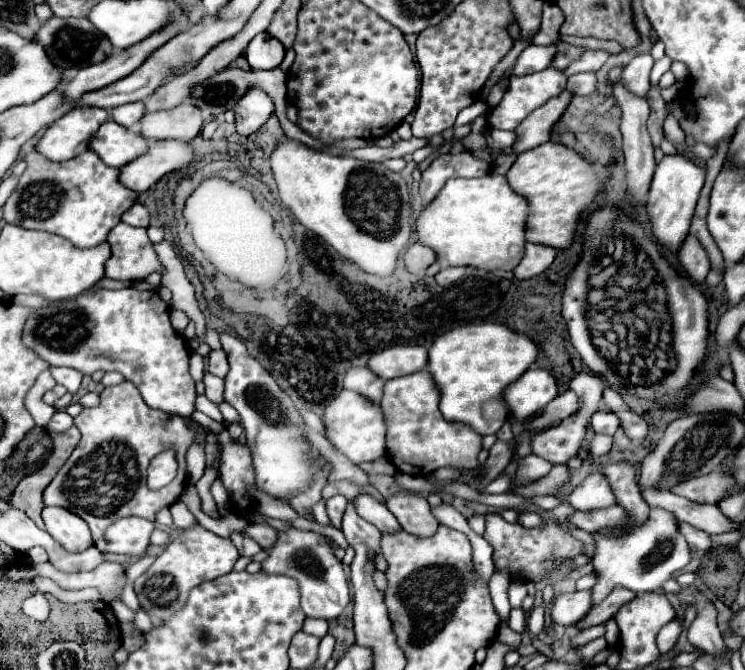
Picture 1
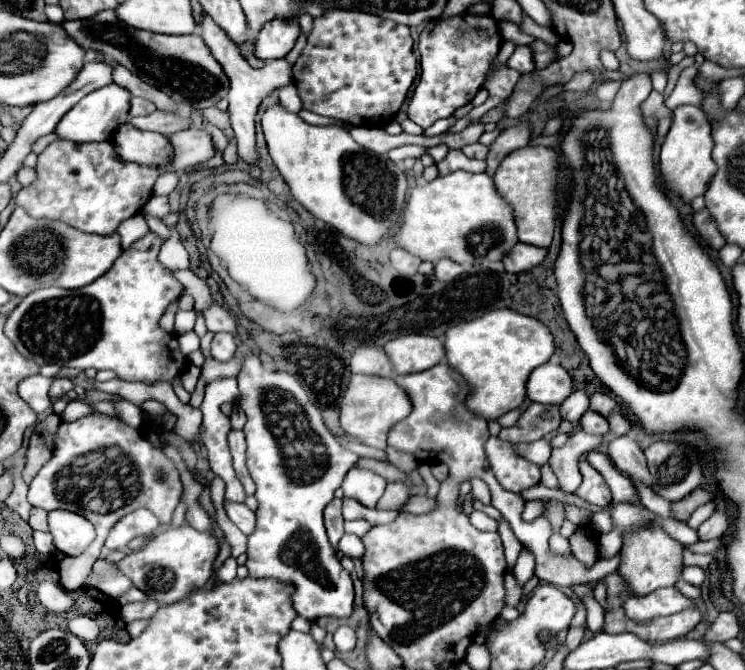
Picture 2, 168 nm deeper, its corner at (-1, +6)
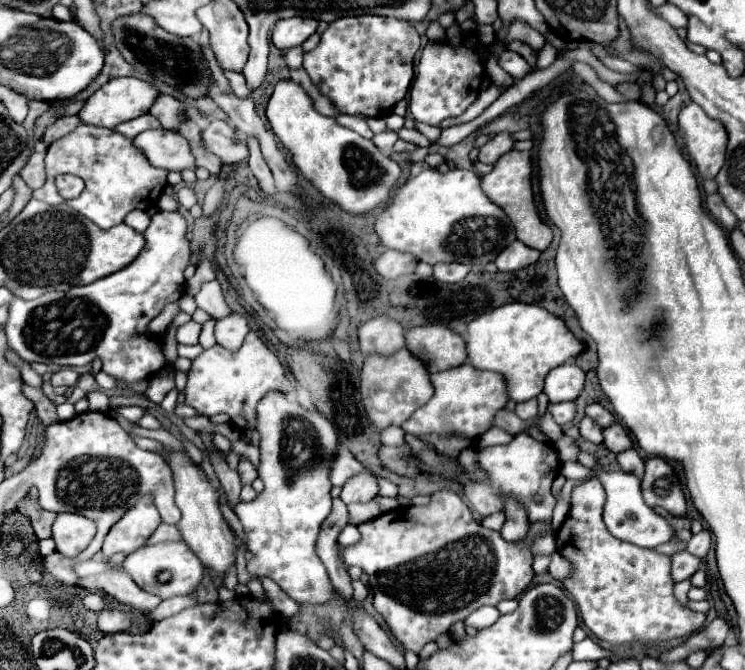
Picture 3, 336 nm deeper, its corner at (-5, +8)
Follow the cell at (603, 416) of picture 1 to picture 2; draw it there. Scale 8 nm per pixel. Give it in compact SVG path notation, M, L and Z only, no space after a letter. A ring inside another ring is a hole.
M587 410L583 416L581 416L581 430L583 432L589 432L589 434L595 434L595 436L605 436L609 432L609 424L603 416L597 416L597 412L593 410Z

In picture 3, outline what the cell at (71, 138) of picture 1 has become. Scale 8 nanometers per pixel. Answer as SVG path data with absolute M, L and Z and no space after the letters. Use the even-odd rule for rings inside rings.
M113 78L107 84L103 84L95 94L89 96L89 100L77 112L77 116L83 124L115 130L121 122L127 122L127 120L133 120L133 118L145 114L151 108L151 104L155 102L157 94L159 94L159 90L151 82L143 82L139 78Z

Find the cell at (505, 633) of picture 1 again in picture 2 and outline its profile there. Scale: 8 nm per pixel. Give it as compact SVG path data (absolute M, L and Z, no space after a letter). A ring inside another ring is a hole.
M513 572L505 574L505 588L507 588L507 600L505 600L505 604L517 606L519 600L521 600L521 596L523 596L523 586L517 582L517 578L515 578Z

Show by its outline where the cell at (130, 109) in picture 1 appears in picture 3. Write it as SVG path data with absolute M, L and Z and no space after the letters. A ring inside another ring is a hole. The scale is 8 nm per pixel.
M159 94L155 104L149 108L149 114L153 114L163 128L167 130L177 130L177 120L179 120L179 112L181 112L183 104L179 100L175 100L169 94Z

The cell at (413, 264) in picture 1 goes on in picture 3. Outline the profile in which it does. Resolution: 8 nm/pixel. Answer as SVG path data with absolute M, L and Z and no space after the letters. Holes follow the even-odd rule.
M385 250L375 262L375 270L383 278L399 278L403 274L413 274L415 268L417 268L417 258L415 256L395 252L395 250Z

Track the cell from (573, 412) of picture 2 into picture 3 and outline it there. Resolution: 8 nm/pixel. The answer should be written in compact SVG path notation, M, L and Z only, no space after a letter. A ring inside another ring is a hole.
M575 402L549 404L549 412L553 414L555 422L557 422L559 426L563 426L563 424L569 424L569 422L575 418L575 414L577 414L577 404L575 404Z

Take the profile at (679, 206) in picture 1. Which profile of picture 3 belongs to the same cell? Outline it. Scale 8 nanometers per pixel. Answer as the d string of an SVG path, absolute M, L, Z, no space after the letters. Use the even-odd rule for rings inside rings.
M695 102L687 104L679 112L679 128L683 132L683 146L697 166L699 176L703 180L715 178L725 162L725 128L717 120L709 118Z

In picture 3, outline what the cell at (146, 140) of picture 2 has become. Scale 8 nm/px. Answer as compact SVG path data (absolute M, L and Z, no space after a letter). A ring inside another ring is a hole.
M145 130L133 138L133 144L143 150L149 162L157 168L179 172L185 168L195 168L195 158L191 156L187 140L173 130Z

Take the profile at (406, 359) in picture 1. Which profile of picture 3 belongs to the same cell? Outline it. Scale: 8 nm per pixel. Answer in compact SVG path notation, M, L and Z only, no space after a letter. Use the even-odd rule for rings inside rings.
M421 326L405 332L405 346L427 370L441 372L465 364L465 340L445 326Z

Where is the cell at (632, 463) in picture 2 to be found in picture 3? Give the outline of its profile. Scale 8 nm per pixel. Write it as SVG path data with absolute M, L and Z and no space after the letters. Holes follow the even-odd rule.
M613 424L609 428L603 430L603 444L613 452L613 454L619 454L621 450L629 450L633 448L633 440L631 436L627 434L627 430L621 426L621 424Z

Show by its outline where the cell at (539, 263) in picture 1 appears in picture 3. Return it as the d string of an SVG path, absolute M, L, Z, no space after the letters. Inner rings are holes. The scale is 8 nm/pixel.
M515 240L495 258L495 264L501 272L513 272L513 270L521 270L521 268L537 262L537 258L539 258L539 250L533 250L533 248L525 246L523 242Z

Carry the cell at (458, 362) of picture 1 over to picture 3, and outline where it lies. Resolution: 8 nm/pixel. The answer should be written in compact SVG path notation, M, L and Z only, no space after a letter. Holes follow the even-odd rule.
M511 302L485 312L467 324L465 332L467 362L477 370L491 370L505 378L507 398L527 402L543 390L543 378L549 370L581 352L581 342L567 330L565 322L547 310Z

